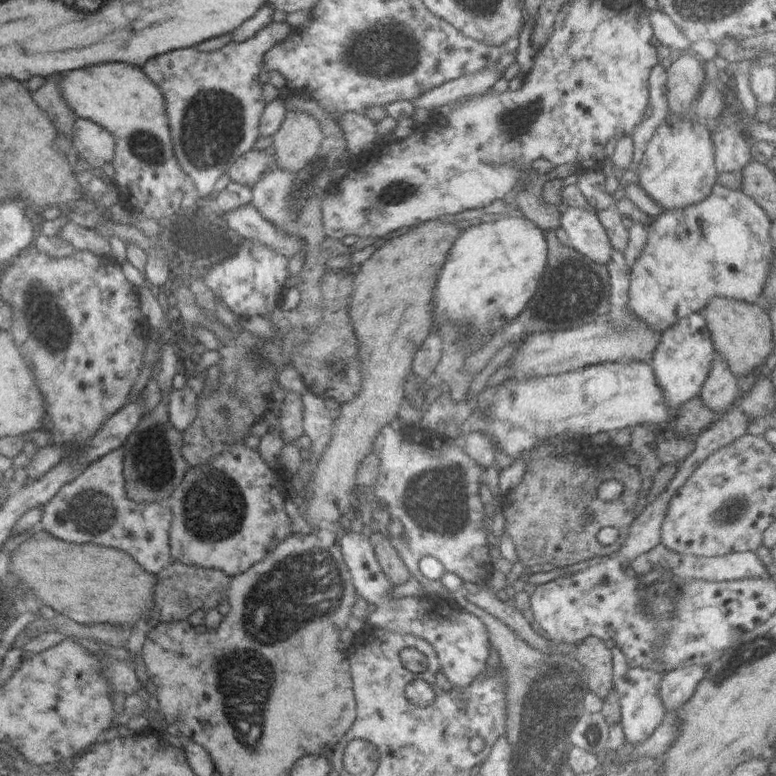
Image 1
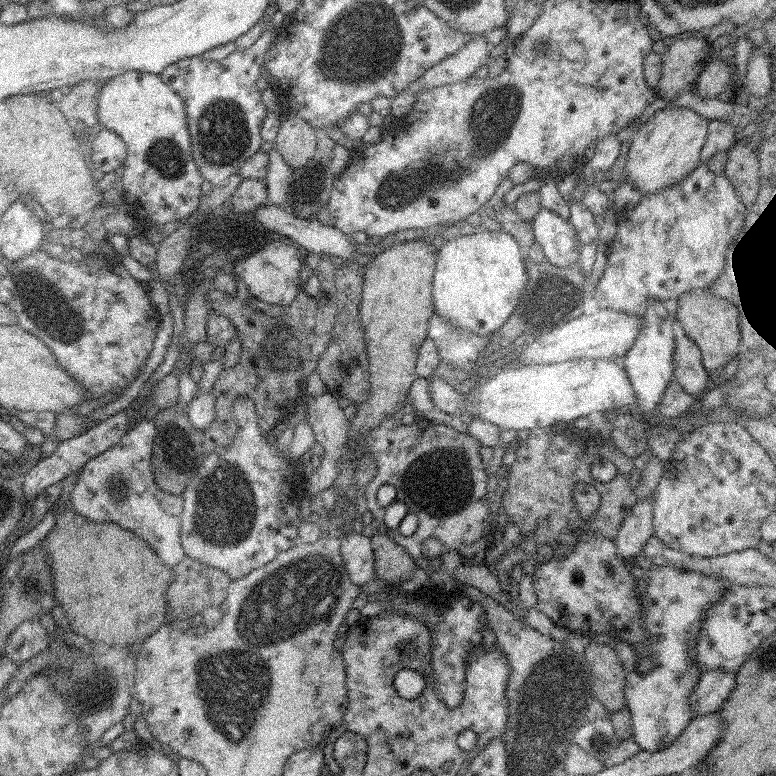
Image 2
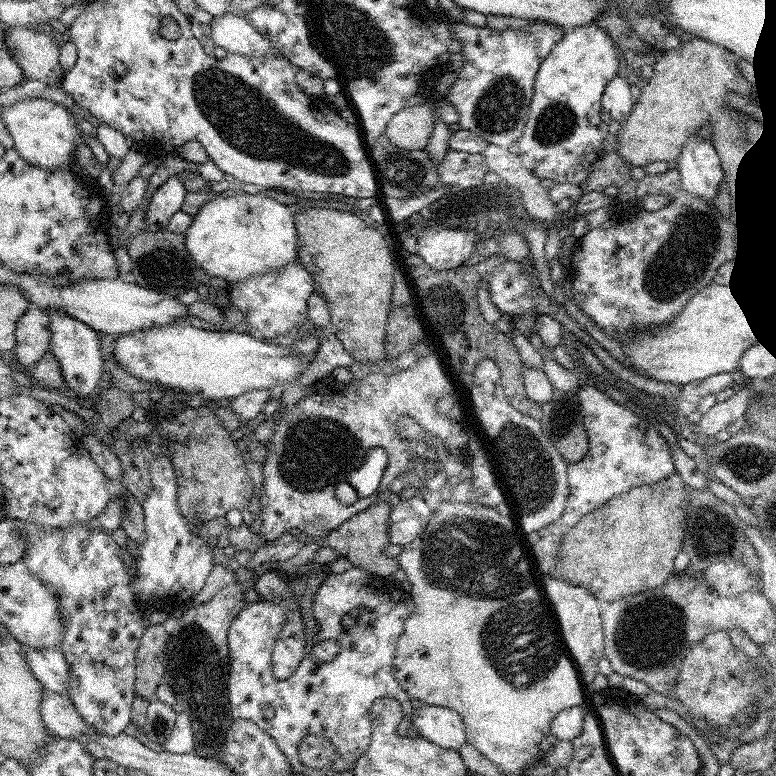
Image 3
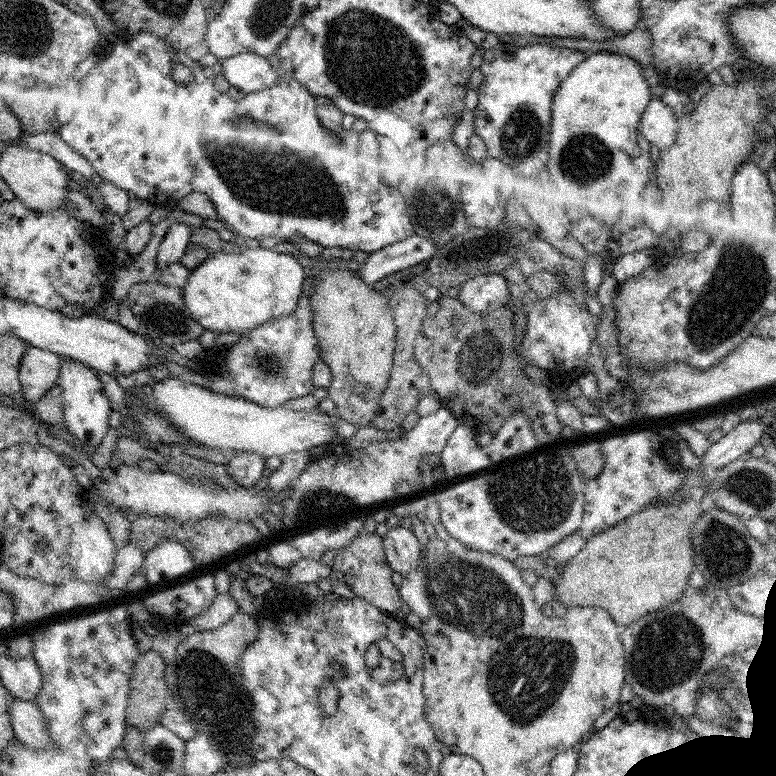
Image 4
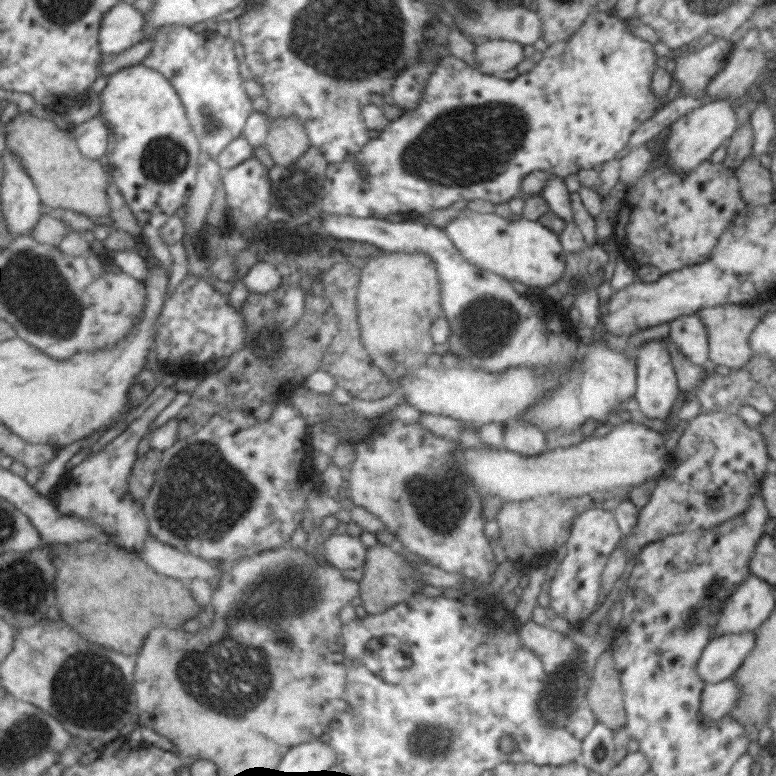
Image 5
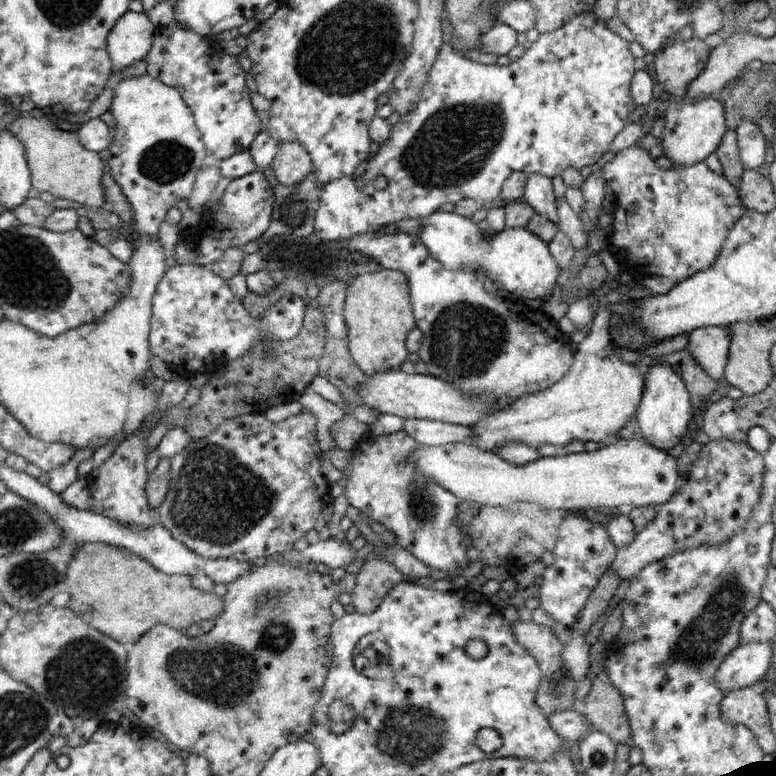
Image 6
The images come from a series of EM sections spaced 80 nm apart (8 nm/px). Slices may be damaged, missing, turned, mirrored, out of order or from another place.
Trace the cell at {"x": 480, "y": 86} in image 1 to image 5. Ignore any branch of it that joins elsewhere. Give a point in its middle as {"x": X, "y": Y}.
{"x": 495, "y": 58}

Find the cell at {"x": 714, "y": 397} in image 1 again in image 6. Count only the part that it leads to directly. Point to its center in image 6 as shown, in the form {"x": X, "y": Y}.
{"x": 710, "y": 347}

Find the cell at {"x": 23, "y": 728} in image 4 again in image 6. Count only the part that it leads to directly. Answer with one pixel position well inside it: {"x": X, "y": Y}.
{"x": 746, "y": 708}

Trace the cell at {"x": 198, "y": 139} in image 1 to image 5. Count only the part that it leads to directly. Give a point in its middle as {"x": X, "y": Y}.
{"x": 203, "y": 66}

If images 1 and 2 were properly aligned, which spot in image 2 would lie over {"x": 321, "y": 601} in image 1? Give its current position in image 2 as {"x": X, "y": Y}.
{"x": 319, "y": 601}

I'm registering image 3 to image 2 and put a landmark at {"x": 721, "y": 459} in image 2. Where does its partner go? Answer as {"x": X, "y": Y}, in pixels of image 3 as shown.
{"x": 19, "y": 430}

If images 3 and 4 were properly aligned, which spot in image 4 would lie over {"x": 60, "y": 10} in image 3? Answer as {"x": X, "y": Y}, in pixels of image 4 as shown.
{"x": 63, "y": 67}

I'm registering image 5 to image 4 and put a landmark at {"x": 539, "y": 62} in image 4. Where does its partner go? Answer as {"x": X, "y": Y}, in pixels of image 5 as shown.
{"x": 185, "y": 56}

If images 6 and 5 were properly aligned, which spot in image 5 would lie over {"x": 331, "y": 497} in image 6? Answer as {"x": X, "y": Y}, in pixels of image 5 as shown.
{"x": 327, "y": 493}

